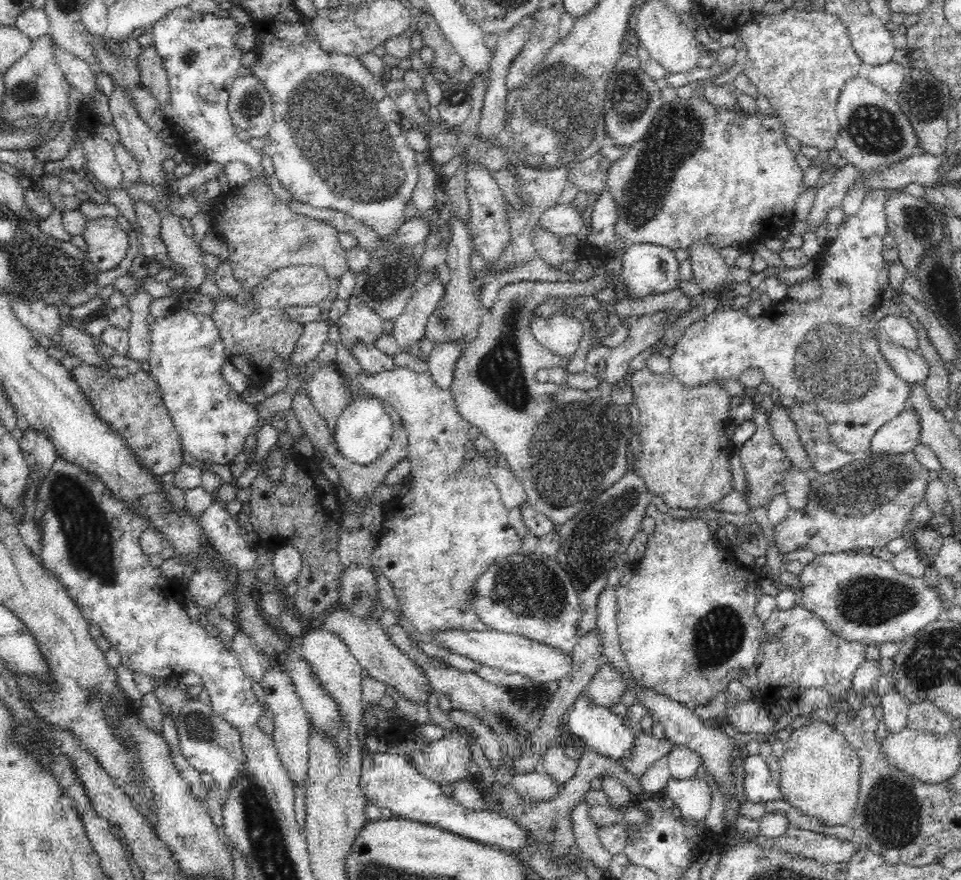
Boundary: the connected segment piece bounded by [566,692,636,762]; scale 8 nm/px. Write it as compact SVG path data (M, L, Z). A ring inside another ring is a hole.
M580 692L576 696L576 702L568 712L566 722L570 727L570 732L573 734L575 742L588 746L594 752L610 758L612 761L626 761L635 748L635 739L633 730L629 727L626 718L618 716L612 712L610 707L600 707L585 695L585 692Z

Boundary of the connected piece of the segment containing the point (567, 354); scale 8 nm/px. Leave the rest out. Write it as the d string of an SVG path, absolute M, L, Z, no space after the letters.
M566 314L547 318L536 316L528 327L538 343L566 360L573 358L580 346L580 340L583 340L582 321Z

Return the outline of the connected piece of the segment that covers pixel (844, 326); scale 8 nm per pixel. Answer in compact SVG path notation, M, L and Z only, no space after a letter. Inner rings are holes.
M888 189L868 190L860 210L855 215L846 216L845 222L839 228L839 234L836 240L830 240L830 242L824 243L820 247L819 253L813 253L813 259L816 261L817 268L815 279L818 280L820 288L822 288L822 296L820 296L818 300L796 303L788 299L786 301L773 303L770 320L766 320L764 315L751 318L748 313L746 313L746 309L738 311L730 305L722 306L720 310L716 310L709 316L698 320L698 322L686 328L685 334L673 346L673 353L669 358L670 373L677 380L680 380L681 384L690 387L717 384L717 379L738 380L740 375L748 368L759 369L764 373L763 382L773 387L777 399L781 401L781 404L787 406L788 409L794 406L796 402L813 402L820 411L820 414L823 414L824 420L828 423L828 433L832 435L832 442L836 443L840 449L849 453L855 453L858 452L858 450L868 450L874 434L908 406L911 391L911 385L894 373L894 370L888 365L888 362L884 360L884 355L880 353L880 345L878 345L876 332L874 332L874 328L876 328L879 322L872 320L872 314L879 309L878 304L883 301L883 298L881 298L883 288L889 282L888 262L884 260L885 258L883 258L882 253L884 247L883 240L889 232L887 218L884 212L884 206L886 206L888 196L890 196Z

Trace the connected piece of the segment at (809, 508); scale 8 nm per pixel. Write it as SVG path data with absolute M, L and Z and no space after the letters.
M914 451L902 454L870 453L861 461L853 459L842 469L815 475L809 484L807 503L803 509L790 509L788 516L775 526L775 545L781 554L798 548L810 548L816 555L841 553L856 548L881 549L894 538L905 536L913 527L911 523L914 506L924 501L928 482L935 471L926 469L915 457Z

